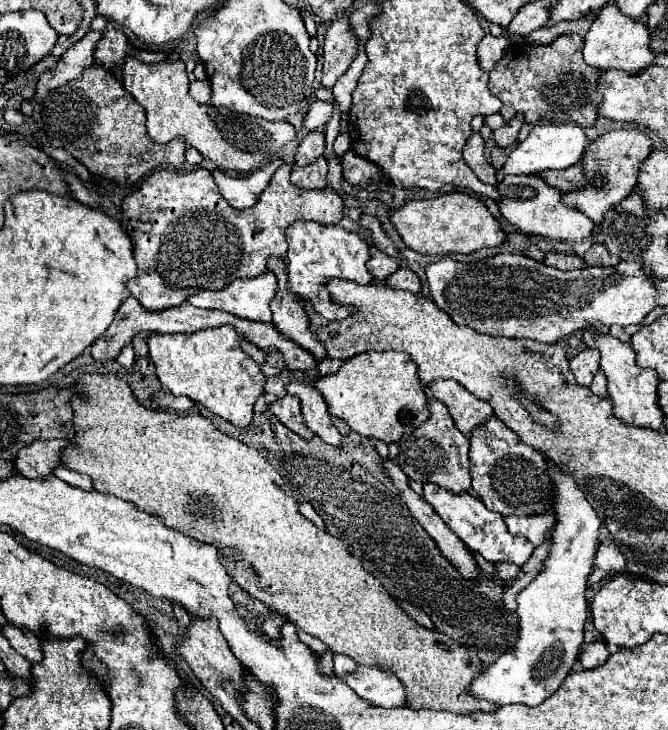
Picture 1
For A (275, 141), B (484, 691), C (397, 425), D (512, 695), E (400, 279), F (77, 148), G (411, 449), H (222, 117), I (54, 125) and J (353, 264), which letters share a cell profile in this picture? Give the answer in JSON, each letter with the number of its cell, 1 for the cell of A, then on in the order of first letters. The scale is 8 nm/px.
{"A":1,"B":2,"C":3,"D":2,"E":4,"F":5,"G":6,"H":1,"I":5,"J":7}

